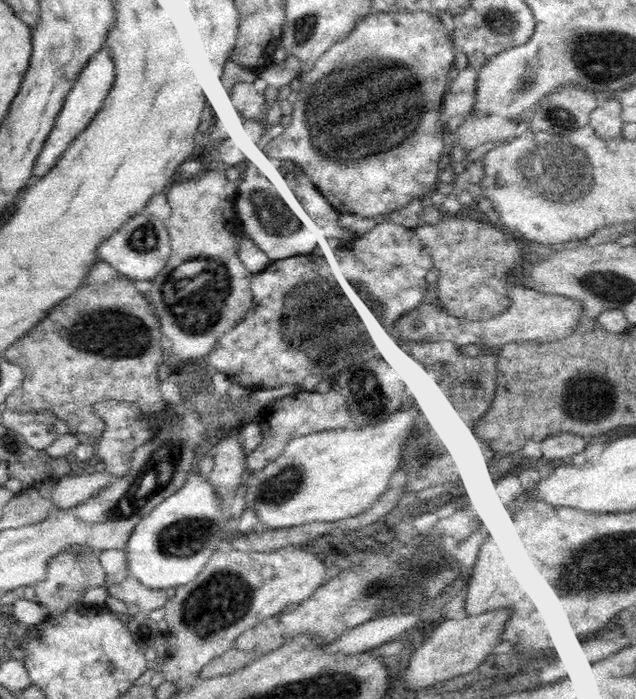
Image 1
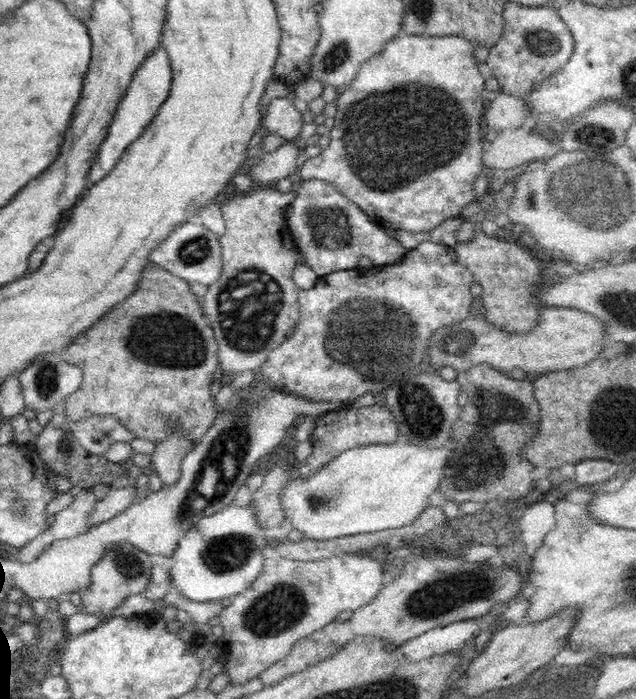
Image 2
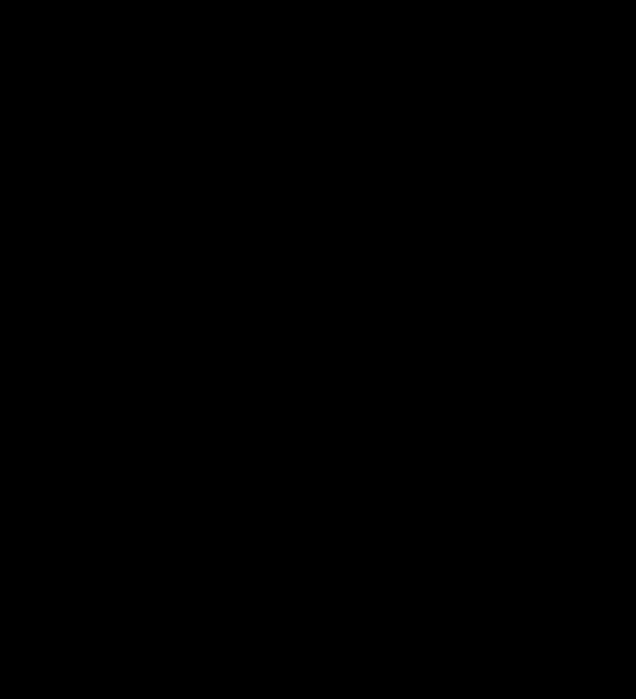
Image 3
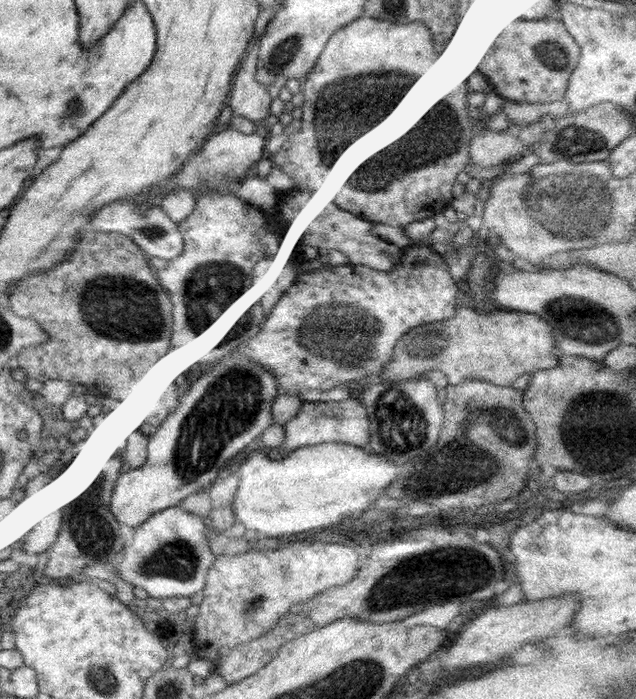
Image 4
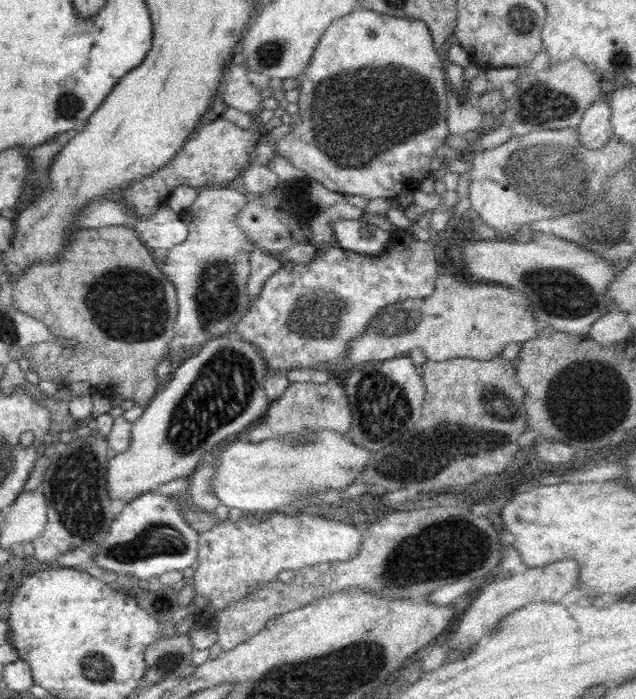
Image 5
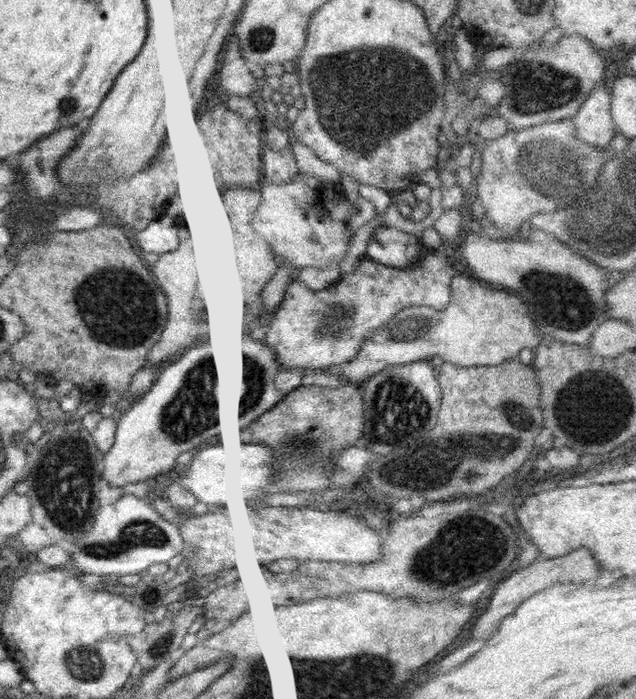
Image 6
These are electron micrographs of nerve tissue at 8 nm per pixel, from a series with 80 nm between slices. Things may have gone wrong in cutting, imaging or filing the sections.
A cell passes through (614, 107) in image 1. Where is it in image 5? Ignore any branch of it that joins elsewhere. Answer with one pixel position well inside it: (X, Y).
(595, 130)

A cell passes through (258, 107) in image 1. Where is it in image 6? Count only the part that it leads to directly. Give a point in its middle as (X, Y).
(236, 76)

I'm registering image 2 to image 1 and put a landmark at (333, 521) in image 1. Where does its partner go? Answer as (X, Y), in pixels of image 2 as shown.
(386, 532)

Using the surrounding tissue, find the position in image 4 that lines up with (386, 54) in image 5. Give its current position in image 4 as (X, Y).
(386, 61)

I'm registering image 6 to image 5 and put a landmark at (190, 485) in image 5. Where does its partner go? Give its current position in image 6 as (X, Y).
(173, 482)

